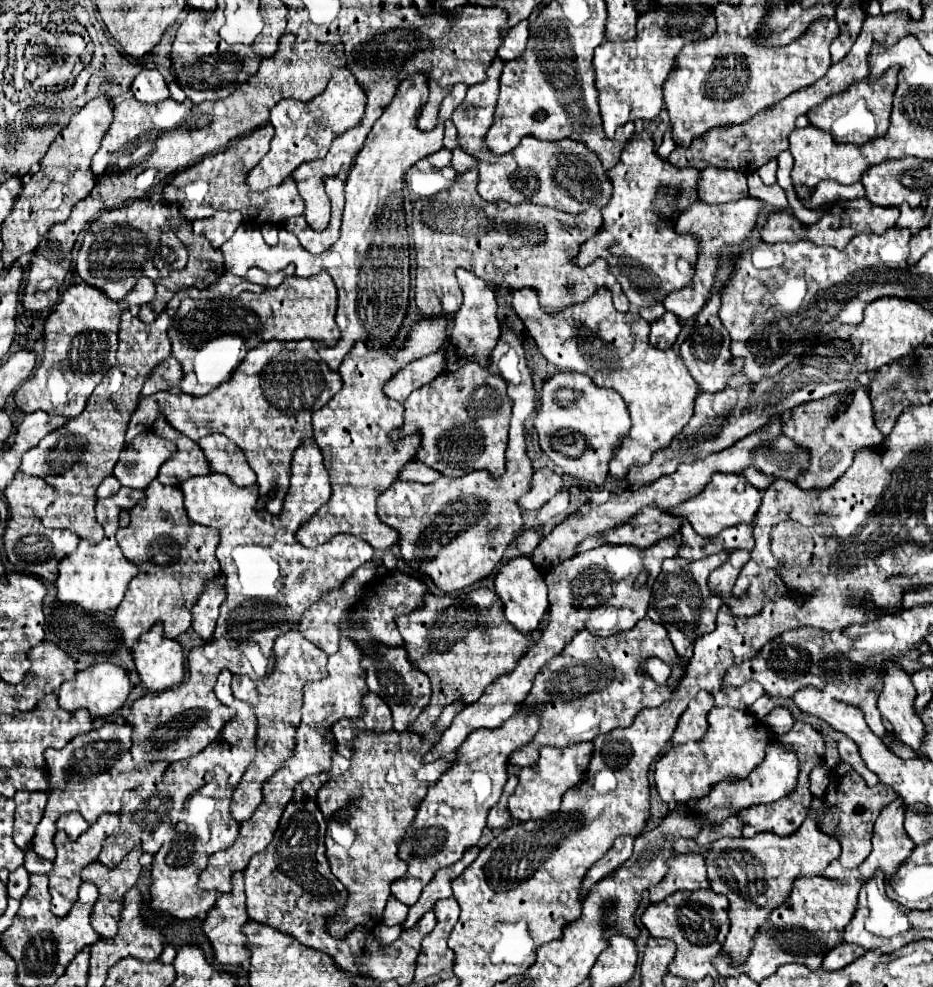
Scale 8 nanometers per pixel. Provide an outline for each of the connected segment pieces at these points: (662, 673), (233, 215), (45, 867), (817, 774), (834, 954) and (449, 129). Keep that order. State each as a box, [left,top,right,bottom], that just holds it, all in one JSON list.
[[647,661,671,683],[193,211,243,247],[23,847,51,873],[811,765,827,797],[823,943,865,971],[445,121,459,149]]

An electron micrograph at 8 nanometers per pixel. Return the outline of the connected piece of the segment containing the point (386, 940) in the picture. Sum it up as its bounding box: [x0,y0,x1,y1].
[374,925,403,945]

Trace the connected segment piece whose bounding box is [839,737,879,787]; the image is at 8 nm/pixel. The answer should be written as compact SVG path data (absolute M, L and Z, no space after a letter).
M843 737L839 741L839 755L843 761L847 761L853 769L866 781L869 787L873 787L879 783L879 778L873 771L867 769L867 765L863 763L861 755L859 755L859 749L857 749L857 743L853 739L847 739Z

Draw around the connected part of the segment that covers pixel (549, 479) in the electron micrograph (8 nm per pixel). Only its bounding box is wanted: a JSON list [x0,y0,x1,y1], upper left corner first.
[519,471,563,511]

